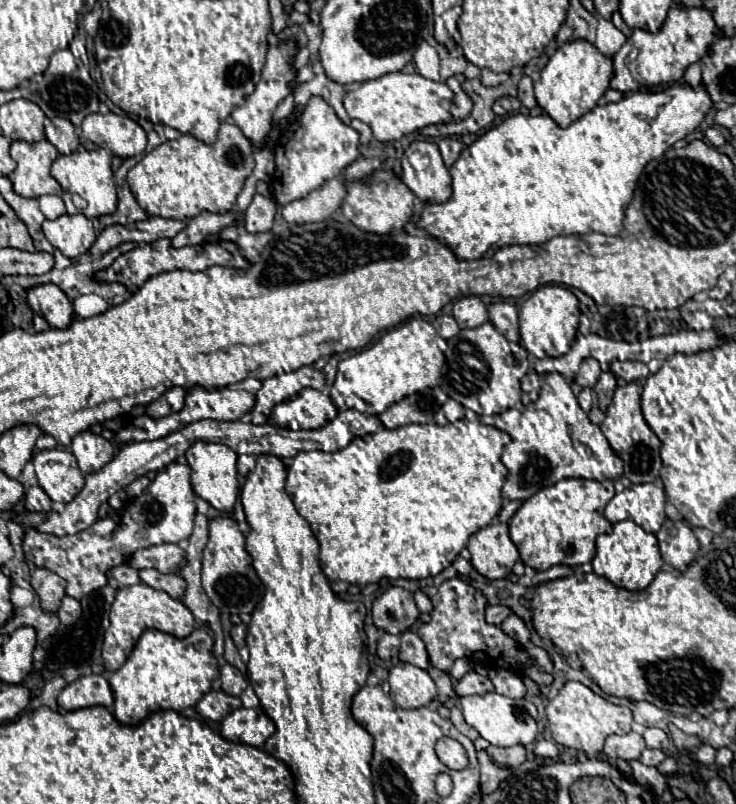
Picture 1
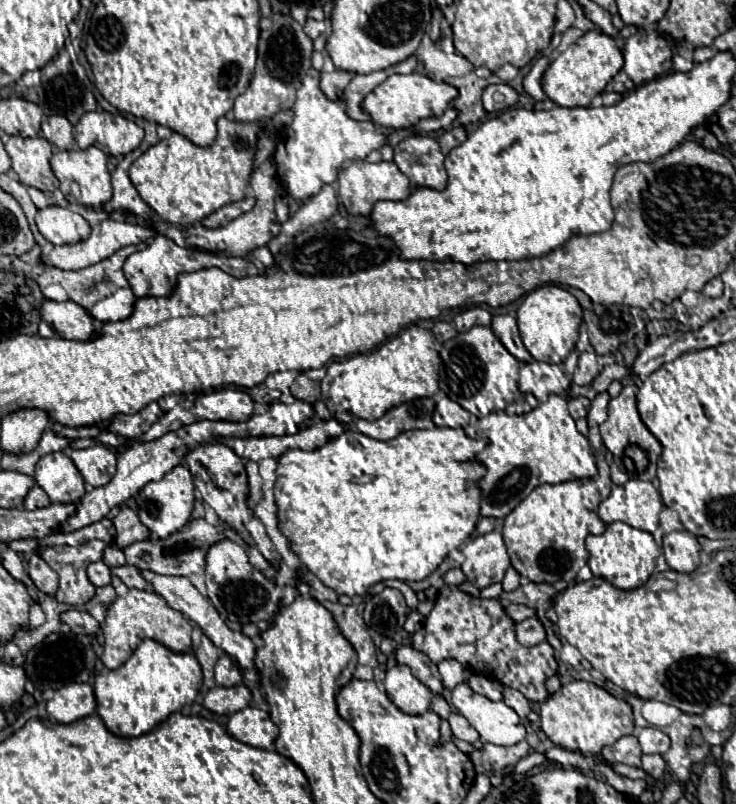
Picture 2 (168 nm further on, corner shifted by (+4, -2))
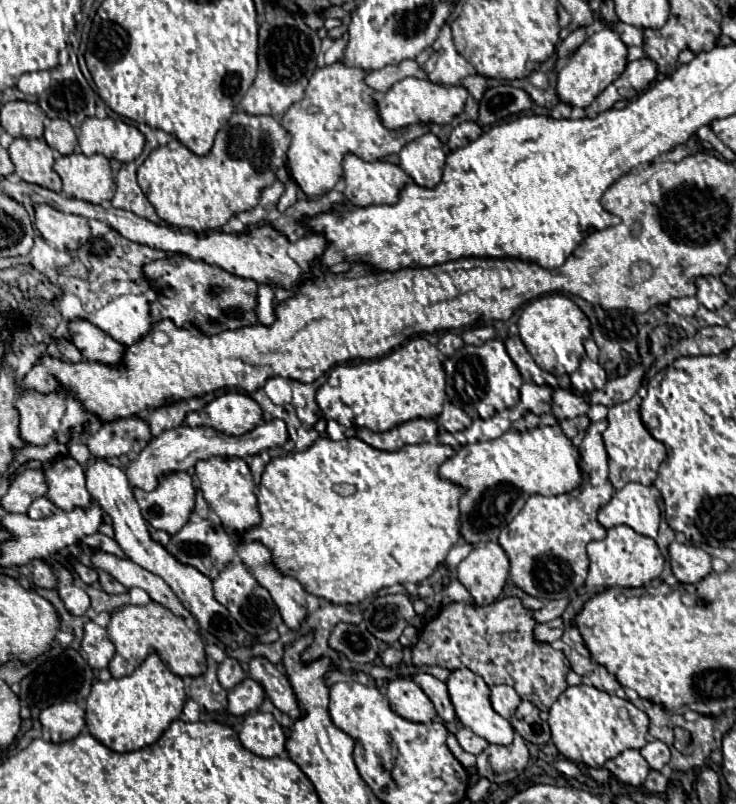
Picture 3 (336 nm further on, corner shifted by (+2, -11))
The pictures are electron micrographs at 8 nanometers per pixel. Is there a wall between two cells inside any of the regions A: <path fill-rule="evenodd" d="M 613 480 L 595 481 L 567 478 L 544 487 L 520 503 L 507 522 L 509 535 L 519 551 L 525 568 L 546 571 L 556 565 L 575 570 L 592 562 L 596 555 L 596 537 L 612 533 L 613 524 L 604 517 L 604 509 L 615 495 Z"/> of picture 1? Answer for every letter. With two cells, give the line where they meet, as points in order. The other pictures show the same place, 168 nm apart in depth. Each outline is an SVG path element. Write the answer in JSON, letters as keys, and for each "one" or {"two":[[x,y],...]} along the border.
{"A":"one"}

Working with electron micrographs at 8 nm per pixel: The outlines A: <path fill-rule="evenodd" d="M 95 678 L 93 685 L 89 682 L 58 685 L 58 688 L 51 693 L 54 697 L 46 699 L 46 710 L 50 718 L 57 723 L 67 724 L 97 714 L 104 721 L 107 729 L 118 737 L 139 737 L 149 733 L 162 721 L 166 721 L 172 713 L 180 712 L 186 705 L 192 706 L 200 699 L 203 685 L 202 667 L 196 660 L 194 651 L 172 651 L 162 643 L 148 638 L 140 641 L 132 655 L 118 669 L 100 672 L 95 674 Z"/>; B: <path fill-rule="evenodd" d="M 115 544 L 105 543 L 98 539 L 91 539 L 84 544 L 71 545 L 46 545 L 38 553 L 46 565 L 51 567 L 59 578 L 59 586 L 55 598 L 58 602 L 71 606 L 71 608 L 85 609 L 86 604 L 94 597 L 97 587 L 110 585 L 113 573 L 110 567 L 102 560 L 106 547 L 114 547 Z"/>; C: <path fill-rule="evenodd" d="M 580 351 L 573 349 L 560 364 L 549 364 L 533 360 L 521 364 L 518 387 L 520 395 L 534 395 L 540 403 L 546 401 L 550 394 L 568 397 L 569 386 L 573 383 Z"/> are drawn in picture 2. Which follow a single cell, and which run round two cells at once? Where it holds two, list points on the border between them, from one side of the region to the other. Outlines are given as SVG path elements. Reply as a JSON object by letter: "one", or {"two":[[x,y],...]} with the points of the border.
{"A":{"two":[[93,685],[95,710],[97,713]]},"B":{"two":[[102,561],[96,560],[86,570],[87,578],[96,587]]},"C":"one"}

